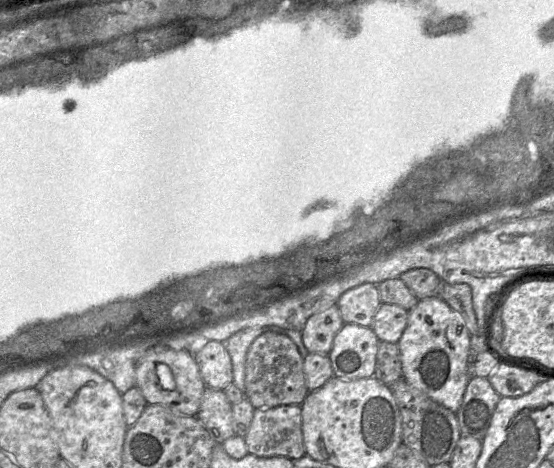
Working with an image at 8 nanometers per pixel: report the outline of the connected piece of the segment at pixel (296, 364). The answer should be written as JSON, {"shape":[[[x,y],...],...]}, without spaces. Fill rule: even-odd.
{"shape":[[[265,332],[253,341],[246,358],[244,395],[255,409],[301,405],[309,392],[304,358],[290,338],[276,332]]]}

